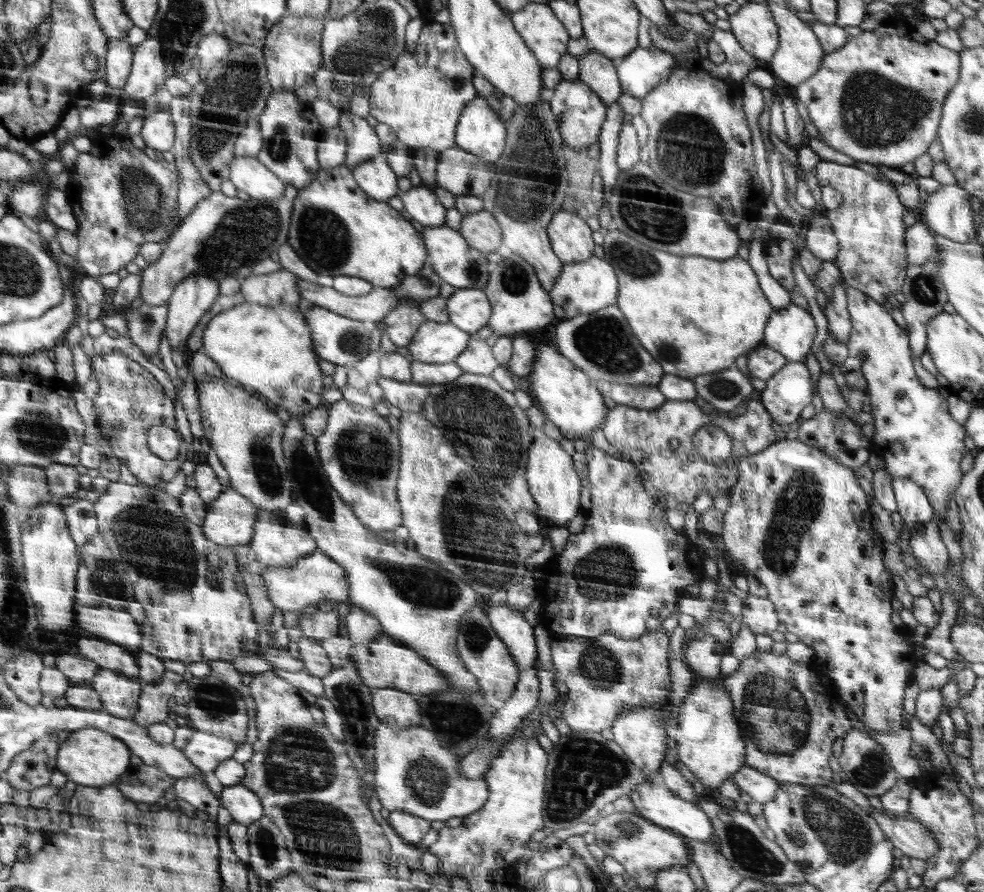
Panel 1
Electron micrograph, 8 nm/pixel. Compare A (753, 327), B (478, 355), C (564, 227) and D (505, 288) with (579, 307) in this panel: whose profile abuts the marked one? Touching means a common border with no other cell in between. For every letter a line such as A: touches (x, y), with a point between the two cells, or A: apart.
A: touches (617, 276)
B: apart
C: touches (577, 262)
D: touches (553, 304)

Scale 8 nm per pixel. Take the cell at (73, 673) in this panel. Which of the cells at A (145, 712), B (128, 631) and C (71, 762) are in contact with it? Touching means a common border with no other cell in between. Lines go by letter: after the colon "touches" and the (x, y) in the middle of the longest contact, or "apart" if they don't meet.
A: apart
B: apart
C: apart

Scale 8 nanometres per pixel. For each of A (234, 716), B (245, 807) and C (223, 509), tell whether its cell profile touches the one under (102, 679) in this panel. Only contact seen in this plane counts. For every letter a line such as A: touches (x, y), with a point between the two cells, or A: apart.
A: apart
B: apart
C: apart

